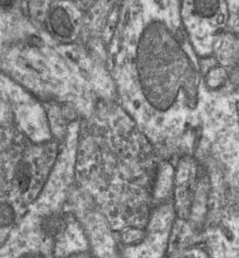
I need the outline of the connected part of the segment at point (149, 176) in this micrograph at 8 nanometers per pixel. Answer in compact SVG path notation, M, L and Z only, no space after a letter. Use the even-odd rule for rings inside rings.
M100 101L90 118L81 119L75 184L93 197L113 232L146 228L158 162L153 146L118 101Z

